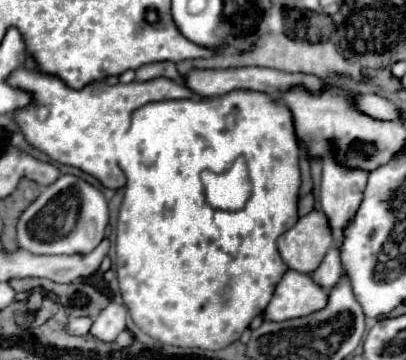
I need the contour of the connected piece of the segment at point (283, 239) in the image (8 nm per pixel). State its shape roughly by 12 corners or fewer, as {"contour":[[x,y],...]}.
{"contour":[[322,211],[280,235],[278,251],[298,273],[314,273],[332,245]]}

